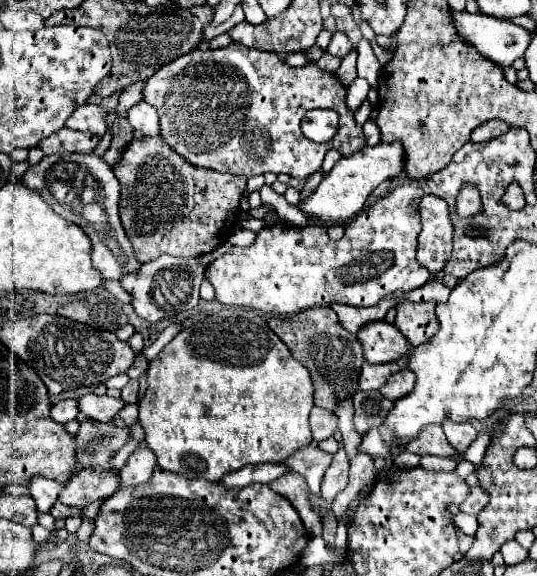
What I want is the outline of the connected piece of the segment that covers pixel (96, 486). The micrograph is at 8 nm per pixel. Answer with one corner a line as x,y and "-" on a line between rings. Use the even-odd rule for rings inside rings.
112,471
102,473
82,473
82,477
74,477
70,485
58,495
58,501
68,507
86,507
92,501
106,499
114,491
118,491
118,475

